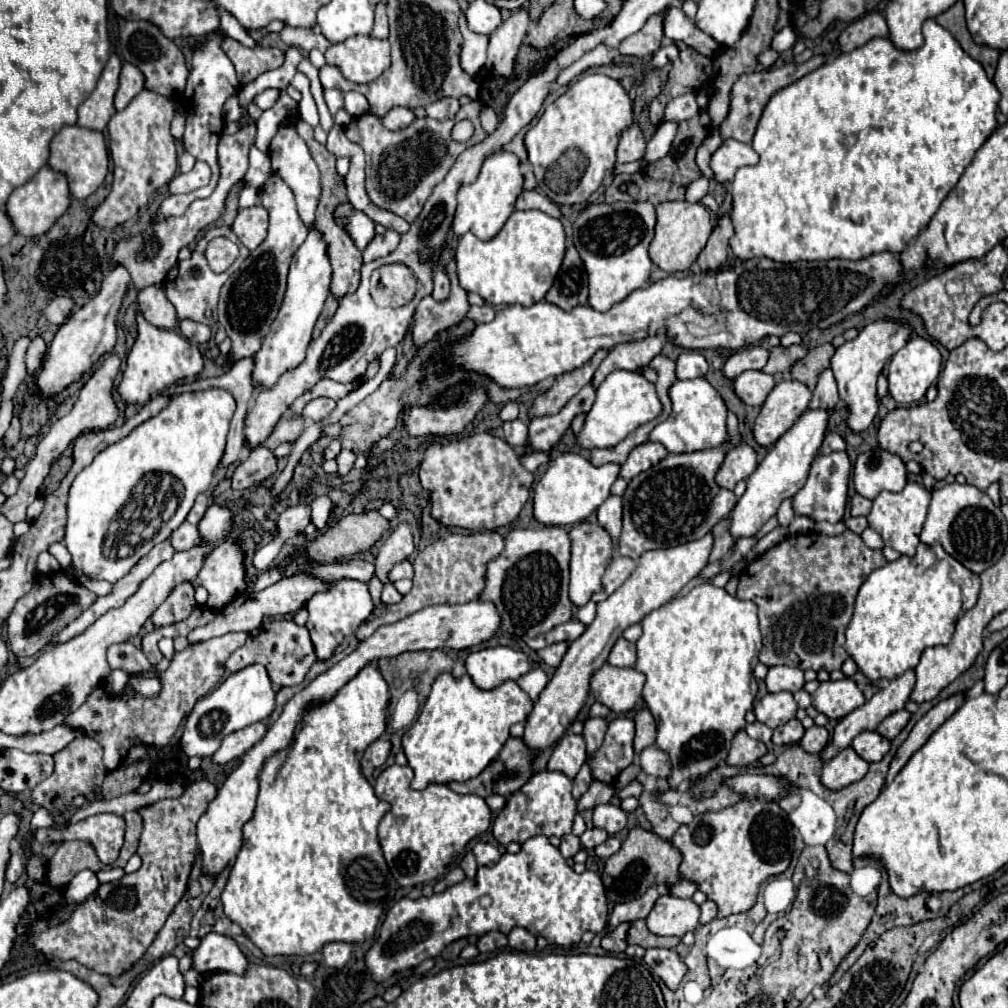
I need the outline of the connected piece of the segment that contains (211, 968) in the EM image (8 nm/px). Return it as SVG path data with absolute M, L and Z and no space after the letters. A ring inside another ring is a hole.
M211 932L205 938L201 938L201 944L197 950L193 950L193 968L199 972L231 972L231 974L245 974L249 968L249 962L245 958L245 954L241 952L239 944L223 934Z

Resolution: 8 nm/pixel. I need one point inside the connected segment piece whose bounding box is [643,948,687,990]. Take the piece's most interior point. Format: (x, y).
(665, 963)

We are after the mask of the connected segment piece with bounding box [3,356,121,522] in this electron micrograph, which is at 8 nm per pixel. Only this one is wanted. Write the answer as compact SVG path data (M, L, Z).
M109 356L101 368L89 378L89 382L83 386L77 402L73 404L71 412L65 414L61 420L53 422L51 424L51 430L43 436L43 440L37 444L37 454L35 458L27 464L27 474L25 478L21 480L19 484L19 490L17 494L9 496L7 498L7 504L3 504L3 514L11 520L11 522L21 522L25 520L25 510L27 506L39 496L41 492L41 484L43 480L47 478L49 470L51 470L51 464L55 458L59 458L63 454L63 450L67 450L67 446L83 432L83 430L105 430L109 428L111 424L115 424L115 420L119 418L119 408L115 404L115 398L113 398L113 380L115 376L119 374L119 366L121 366L121 360L117 356Z

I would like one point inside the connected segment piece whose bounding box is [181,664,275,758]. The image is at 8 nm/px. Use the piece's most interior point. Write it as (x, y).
(247, 696)

